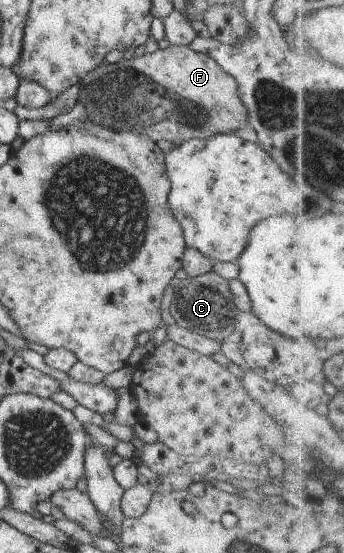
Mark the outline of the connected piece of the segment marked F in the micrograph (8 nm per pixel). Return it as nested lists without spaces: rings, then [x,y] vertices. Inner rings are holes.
[[[168,46],[151,54],[122,59],[106,65],[103,61],[80,81],[78,101],[85,107],[84,117],[114,131],[133,131],[147,135],[153,142],[165,139],[174,145],[189,139],[206,139],[218,134],[232,134],[247,122],[244,104],[240,101],[234,78],[211,57],[194,52],[188,46]]]

